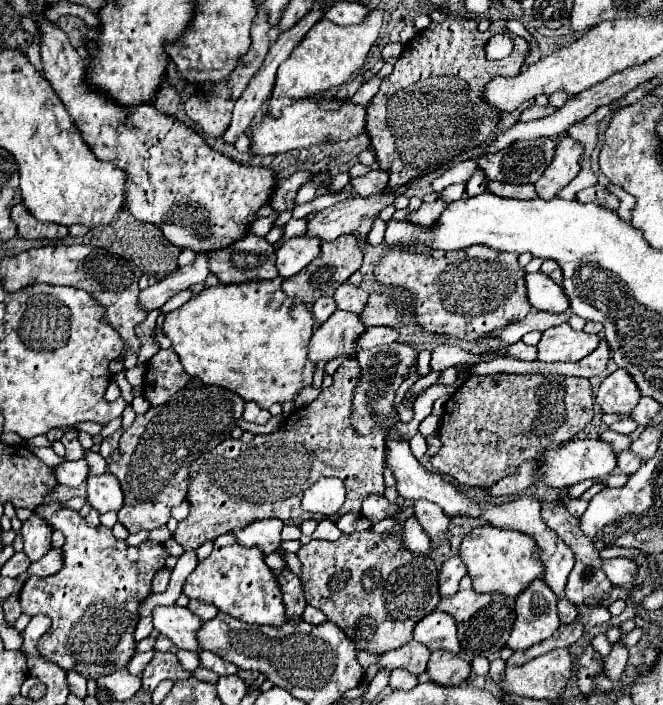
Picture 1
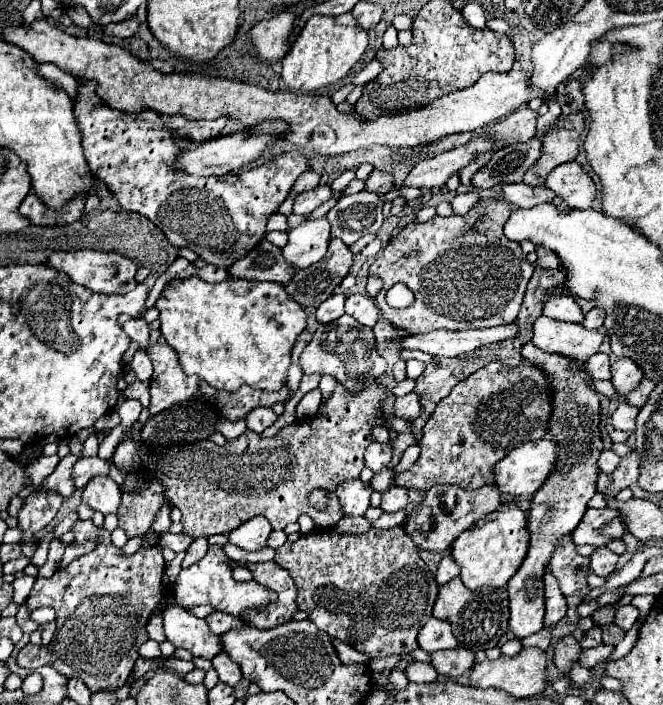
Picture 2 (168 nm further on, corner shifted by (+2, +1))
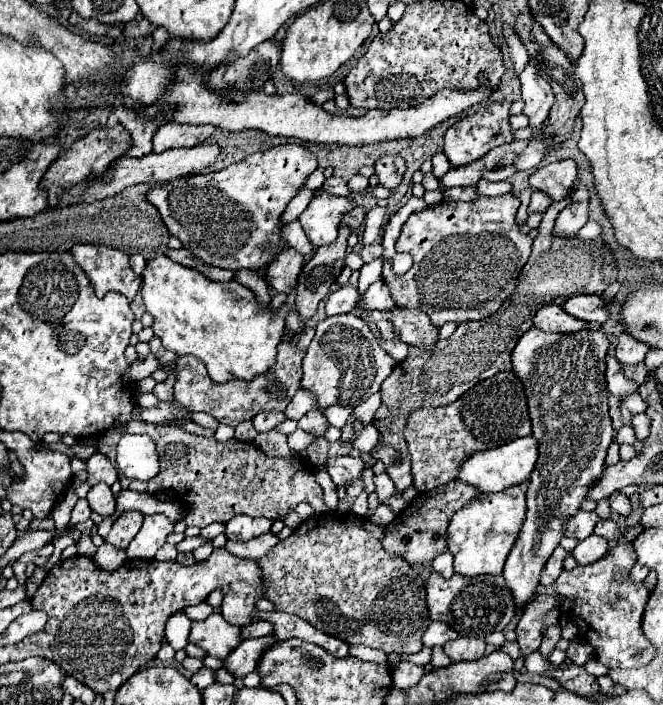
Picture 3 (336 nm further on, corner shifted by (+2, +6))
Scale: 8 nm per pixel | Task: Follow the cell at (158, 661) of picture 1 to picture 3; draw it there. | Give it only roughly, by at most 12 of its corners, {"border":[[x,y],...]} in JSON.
{"border":[[206,667],[190,679],[198,689],[216,683],[216,671]]}

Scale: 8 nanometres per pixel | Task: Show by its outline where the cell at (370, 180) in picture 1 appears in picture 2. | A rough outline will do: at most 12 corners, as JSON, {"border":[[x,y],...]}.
{"border":[[372,170],[366,190],[388,194],[394,178],[388,172]]}

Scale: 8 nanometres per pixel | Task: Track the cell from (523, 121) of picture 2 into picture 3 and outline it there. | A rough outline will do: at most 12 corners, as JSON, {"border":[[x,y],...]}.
{"border":[[496,101],[446,131],[444,155],[466,165],[512,141],[510,103]]}

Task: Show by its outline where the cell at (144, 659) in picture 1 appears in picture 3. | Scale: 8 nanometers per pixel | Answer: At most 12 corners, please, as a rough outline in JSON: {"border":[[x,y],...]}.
{"border":[[176,613],[166,623],[168,645],[176,651],[188,643],[192,621]]}

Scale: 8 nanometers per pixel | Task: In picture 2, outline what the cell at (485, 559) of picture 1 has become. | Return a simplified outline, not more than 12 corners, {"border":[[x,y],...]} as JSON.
{"border":[[506,502],[452,542],[466,588],[502,588],[530,548]]}

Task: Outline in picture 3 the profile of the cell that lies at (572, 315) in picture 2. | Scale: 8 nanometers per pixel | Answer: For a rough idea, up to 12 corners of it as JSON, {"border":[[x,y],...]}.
{"border":[[598,293],[570,297],[564,311],[604,325],[608,301]]}

